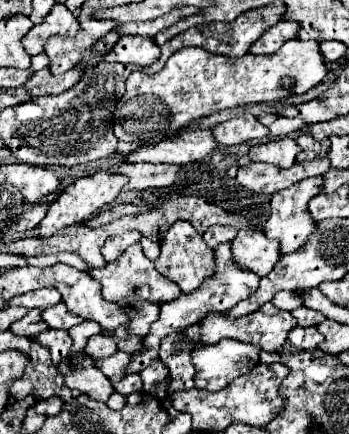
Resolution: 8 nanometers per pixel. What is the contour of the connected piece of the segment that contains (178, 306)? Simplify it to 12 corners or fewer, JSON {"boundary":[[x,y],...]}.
{"boundary":[[216,248],[216,272],[198,290],[160,304],[128,370],[158,358],[160,342],[248,298],[260,278]]}

